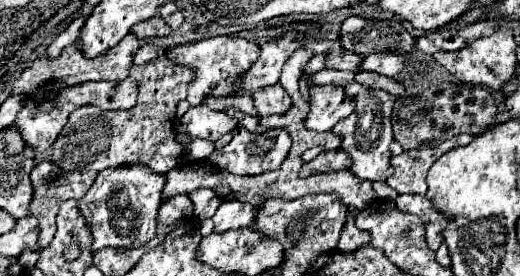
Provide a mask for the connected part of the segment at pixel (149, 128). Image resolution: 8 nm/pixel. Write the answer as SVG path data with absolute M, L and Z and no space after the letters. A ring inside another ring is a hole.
M165 55L145 65L131 65L129 77L137 81L137 105L127 111L105 111L95 105L75 109L55 143L51 159L59 169L67 171L103 171L121 165L145 165L153 173L167 173L181 161L183 147L173 139L173 121L177 103L187 97L187 89L195 79L195 71L177 65Z

